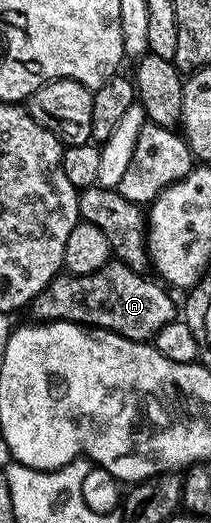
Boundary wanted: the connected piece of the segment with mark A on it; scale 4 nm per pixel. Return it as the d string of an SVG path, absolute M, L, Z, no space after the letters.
M112 260L92 274L60 273L48 284L38 296L31 301L29 313L35 322L77 322L100 330L111 330L114 334L125 336L134 342L145 342L154 339L170 322L176 321L177 302L166 294L158 281L150 282L149 279L138 270L132 270L125 263Z

